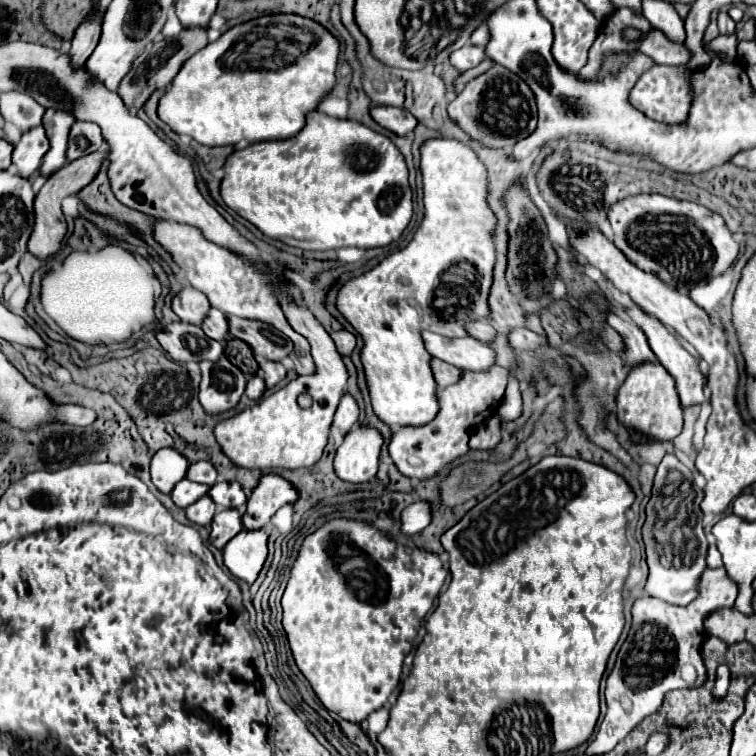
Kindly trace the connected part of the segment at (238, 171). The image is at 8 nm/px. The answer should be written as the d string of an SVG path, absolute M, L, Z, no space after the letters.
M319 110L307 114L307 124L293 138L235 150L223 170L223 202L265 236L293 248L387 246L411 220L407 164L397 146L355 120L331 118Z

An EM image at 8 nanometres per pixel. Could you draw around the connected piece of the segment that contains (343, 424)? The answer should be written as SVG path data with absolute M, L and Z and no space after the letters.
M343 396L339 406L337 406L337 412L335 412L335 418L333 418L333 426L341 430L341 434L347 434L359 420L359 408L355 404L355 400L351 396Z

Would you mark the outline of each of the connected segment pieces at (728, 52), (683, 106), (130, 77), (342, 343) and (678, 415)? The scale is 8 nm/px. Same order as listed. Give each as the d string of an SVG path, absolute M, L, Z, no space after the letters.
M719 34L715 40L711 40L707 46L711 50L715 50L717 54L725 54L729 58L737 58L735 52L735 44L737 44L737 36L735 34Z
M653 66L649 68L635 84L635 88L629 94L629 102L633 108L637 108L641 114L649 116L651 120L663 122L663 124L683 124L689 116L691 108L691 80L687 80L691 74L689 66Z
M183 28L177 36L169 38L165 36L161 42L157 42L157 50L153 54L145 54L139 60L135 60L131 72L121 80L119 86L119 96L123 96L123 102L127 104L127 108L141 108L145 104L145 100L151 96L151 92L159 90L159 88L167 88L171 84L171 80L175 78L175 74L181 70L183 62L189 60L195 52L199 52L201 48L205 48L209 44L207 40L207 30L203 28Z
M339 330L339 332L333 332L331 334L331 338L333 338L333 342L335 342L335 348L337 348L337 352L341 354L341 356L349 356L351 352L353 352L353 348L355 348L355 336L351 334L351 332L347 332L347 330Z
M659 362L633 366L617 392L617 418L623 422L623 426L635 428L655 442L667 442L675 438L683 426L683 408L679 404L673 376Z

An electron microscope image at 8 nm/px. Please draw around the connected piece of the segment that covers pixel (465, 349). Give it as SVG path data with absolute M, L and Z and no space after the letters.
M423 330L421 336L423 336L423 344L425 344L427 352L433 358L449 362L457 368L483 370L483 368L493 366L493 362L495 362L493 350L487 344L483 344L471 336L445 338L445 336L439 336L429 330Z

